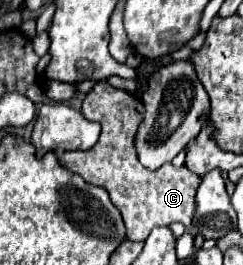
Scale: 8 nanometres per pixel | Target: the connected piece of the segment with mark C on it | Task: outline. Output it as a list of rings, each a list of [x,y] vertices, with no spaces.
[[[107,80],[97,82],[95,88],[85,96],[83,108],[85,118],[91,118],[101,124],[101,136],[99,142],[91,150],[75,150],[65,152],[59,156],[59,162],[83,176],[87,182],[95,186],[103,186],[111,202],[119,208],[123,222],[127,226],[127,238],[145,242],[147,234],[151,234],[157,226],[169,226],[173,222],[185,224],[186,229],[192,228],[193,216],[195,216],[195,194],[201,182],[199,174],[193,174],[187,166],[175,168],[173,164],[165,164],[163,168],[151,172],[147,170],[135,150],[135,134],[139,124],[143,122],[145,106],[143,102],[129,92],[117,90],[107,84]]]

